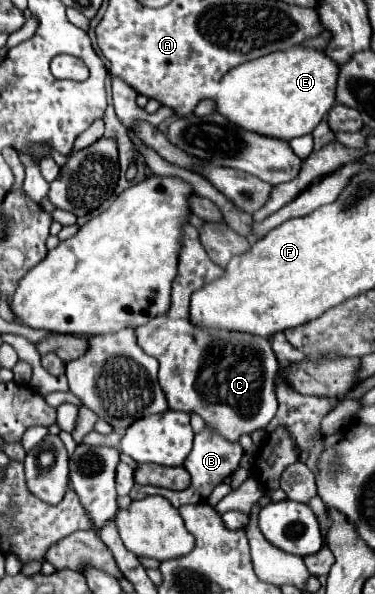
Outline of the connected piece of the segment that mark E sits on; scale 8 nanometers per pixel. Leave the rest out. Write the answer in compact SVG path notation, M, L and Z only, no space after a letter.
M293 46L279 54L267 54L229 70L221 78L215 112L243 130L289 142L295 136L311 134L331 110L337 72L337 64L319 50Z

